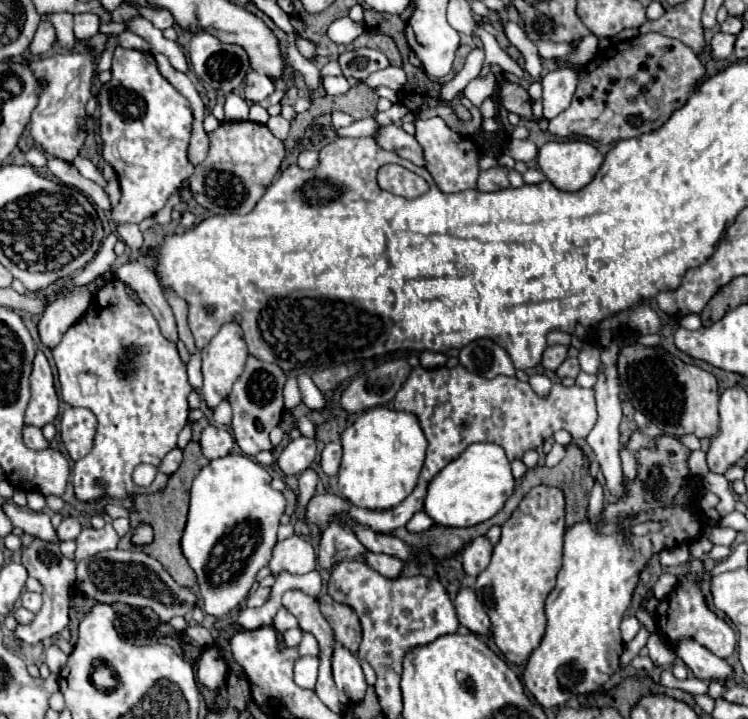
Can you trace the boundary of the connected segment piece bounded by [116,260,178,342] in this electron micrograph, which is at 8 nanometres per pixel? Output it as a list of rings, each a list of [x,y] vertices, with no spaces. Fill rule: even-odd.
[[[128,260],[124,262],[118,270],[116,270],[116,278],[124,280],[126,284],[130,284],[136,294],[140,296],[140,300],[144,304],[148,304],[148,308],[152,310],[152,314],[156,316],[160,330],[164,332],[164,336],[168,336],[168,340],[176,342],[178,340],[178,332],[176,332],[176,322],[172,316],[172,310],[162,294],[162,288],[154,276],[152,270],[148,270],[144,264],[140,264],[138,260]]]

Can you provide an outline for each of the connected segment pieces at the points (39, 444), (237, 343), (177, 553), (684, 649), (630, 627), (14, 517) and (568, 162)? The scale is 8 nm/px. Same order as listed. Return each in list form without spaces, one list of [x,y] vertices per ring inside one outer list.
[[[24,426],[22,438],[24,438],[24,444],[28,448],[32,448],[32,450],[44,450],[44,448],[48,448],[48,440],[44,440],[40,428],[36,428],[36,426]]]
[[[224,324],[220,332],[202,348],[202,374],[204,374],[204,386],[202,386],[202,398],[210,408],[216,408],[232,390],[232,384],[244,370],[248,358],[246,342],[242,338],[242,328],[238,324]]]
[[[188,442],[188,446],[184,448],[184,460],[180,464],[180,468],[170,476],[168,486],[164,488],[164,492],[156,494],[156,496],[144,496],[144,494],[134,494],[132,496],[132,506],[130,506],[130,522],[132,526],[138,526],[140,522],[150,522],[154,528],[154,542],[148,546],[132,546],[130,544],[130,536],[122,536],[118,548],[122,550],[142,550],[150,556],[154,556],[158,562],[162,562],[162,566],[172,574],[172,578],[180,584],[180,586],[196,586],[196,572],[190,568],[186,556],[182,554],[180,548],[180,538],[188,520],[188,502],[190,502],[190,486],[192,480],[196,478],[196,472],[200,472],[200,468],[208,464],[208,460],[204,458],[200,444],[198,442]]]
[[[692,638],[678,640],[674,652],[700,680],[726,680],[732,674],[732,668],[726,664],[726,660],[714,656],[708,648]]]
[[[628,616],[628,618],[622,620],[620,630],[622,630],[622,640],[624,640],[624,642],[630,642],[630,640],[638,634],[638,630],[640,630],[640,622],[636,620],[636,616]]]
[[[2,502],[2,510],[10,518],[10,522],[14,526],[18,526],[20,530],[24,530],[40,540],[58,542],[58,534],[56,534],[54,526],[50,522],[50,516],[46,512],[24,512],[22,508],[18,508],[12,502]]]
[[[552,140],[538,150],[538,164],[544,176],[560,190],[584,188],[600,170],[604,156],[584,140]]]

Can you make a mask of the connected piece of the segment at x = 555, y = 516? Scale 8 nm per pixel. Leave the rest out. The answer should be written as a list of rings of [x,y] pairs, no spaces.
[[[556,486],[532,488],[514,514],[502,524],[500,542],[494,546],[492,560],[476,580],[476,596],[492,620],[496,646],[512,664],[524,664],[546,632],[544,602],[556,584],[562,566],[564,492]]]

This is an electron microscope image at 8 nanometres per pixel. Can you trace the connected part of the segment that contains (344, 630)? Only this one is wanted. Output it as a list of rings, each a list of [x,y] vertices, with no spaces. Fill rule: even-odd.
[[[322,592],[318,596],[318,604],[320,604],[320,610],[326,616],[328,624],[334,630],[336,642],[346,646],[352,654],[356,654],[360,640],[362,640],[362,628],[360,628],[360,620],[358,620],[356,612],[352,608],[348,608],[346,604],[334,602],[326,592]]]

